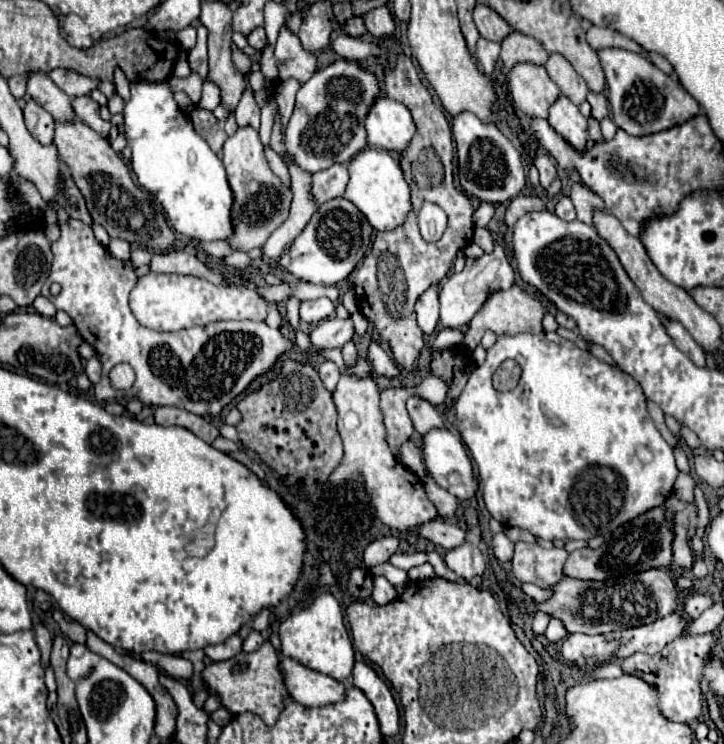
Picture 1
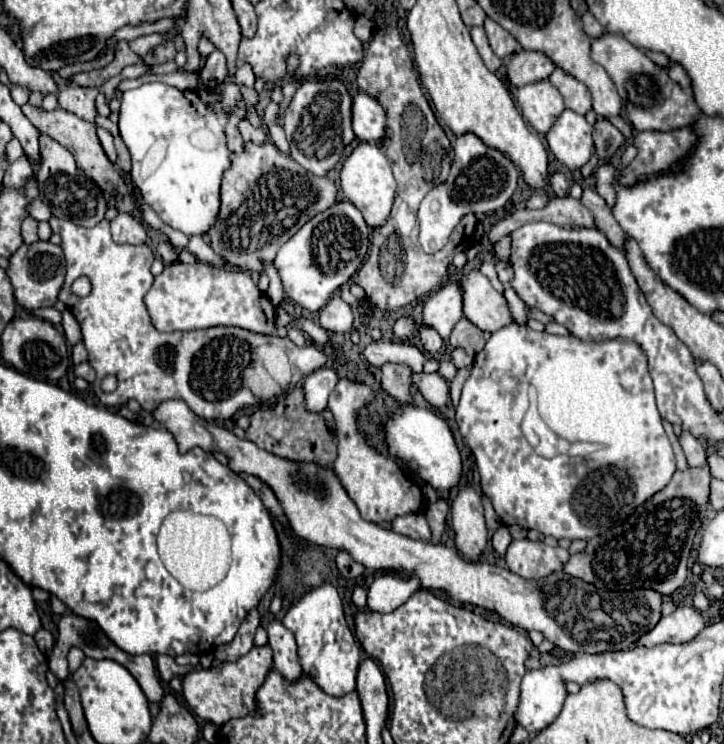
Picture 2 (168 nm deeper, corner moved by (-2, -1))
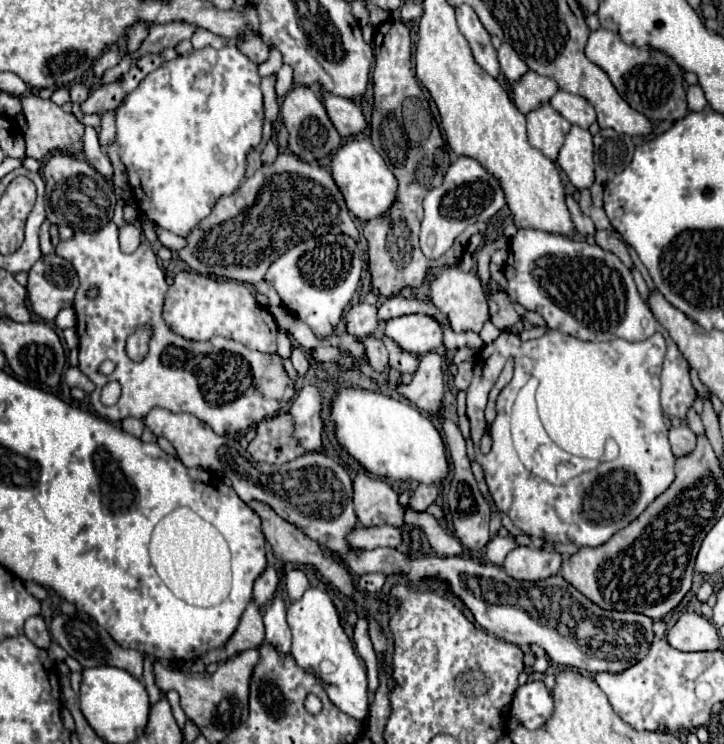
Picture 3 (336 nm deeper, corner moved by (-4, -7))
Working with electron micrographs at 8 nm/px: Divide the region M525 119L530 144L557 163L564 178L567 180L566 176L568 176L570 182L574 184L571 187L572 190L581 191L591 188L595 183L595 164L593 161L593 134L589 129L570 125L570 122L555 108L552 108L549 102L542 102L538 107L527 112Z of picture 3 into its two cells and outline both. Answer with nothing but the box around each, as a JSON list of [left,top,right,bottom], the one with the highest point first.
[[525,102,570,162],[556,125,595,190]]

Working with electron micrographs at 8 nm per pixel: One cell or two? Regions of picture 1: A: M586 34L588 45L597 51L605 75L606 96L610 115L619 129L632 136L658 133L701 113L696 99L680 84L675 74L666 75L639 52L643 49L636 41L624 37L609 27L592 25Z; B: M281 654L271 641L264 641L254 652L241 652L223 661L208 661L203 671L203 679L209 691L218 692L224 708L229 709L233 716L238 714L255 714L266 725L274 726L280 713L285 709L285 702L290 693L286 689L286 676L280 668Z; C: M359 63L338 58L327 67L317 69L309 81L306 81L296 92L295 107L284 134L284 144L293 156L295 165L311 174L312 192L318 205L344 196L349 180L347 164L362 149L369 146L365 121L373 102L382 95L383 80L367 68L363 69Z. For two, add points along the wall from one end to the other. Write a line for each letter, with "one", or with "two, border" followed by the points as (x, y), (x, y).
A: two, border (597, 52), (601, 48), (617, 47), (638, 53)
B: one
C: two, border (346, 164), (335, 163), (311, 174)

